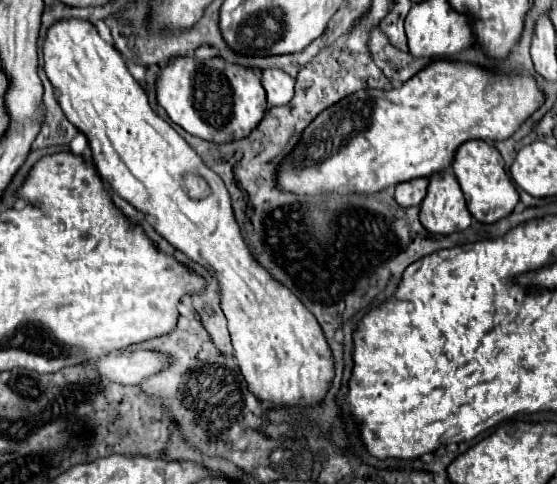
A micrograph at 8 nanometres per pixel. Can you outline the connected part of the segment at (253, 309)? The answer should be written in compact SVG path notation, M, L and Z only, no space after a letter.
M86 19L56 21L44 39L44 71L52 87L58 91L56 99L66 119L88 137L94 165L100 175L114 187L114 191L134 205L140 213L154 217L154 229L172 247L182 251L188 259L208 269L220 287L220 307L228 319L228 331L234 345L234 357L244 379L250 383L254 395L274 405L314 405L318 403L334 377L334 363L330 347L316 317L300 303L300 299L280 281L276 281L250 253L248 243L240 233L234 217L230 195L222 179L202 161L198 153L148 105L148 97L138 81L130 75L120 51L106 43L98 29Z

